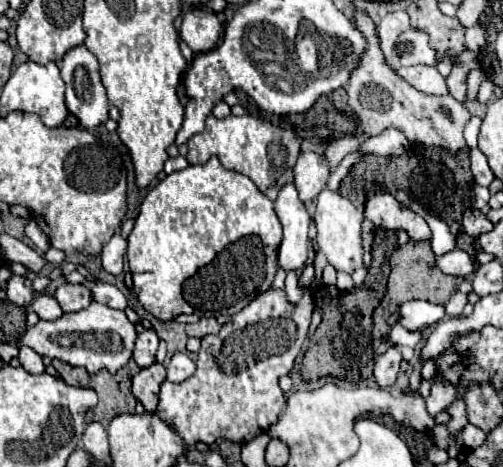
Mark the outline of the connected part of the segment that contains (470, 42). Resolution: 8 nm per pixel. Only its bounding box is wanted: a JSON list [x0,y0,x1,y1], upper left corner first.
[465,25,485,53]

